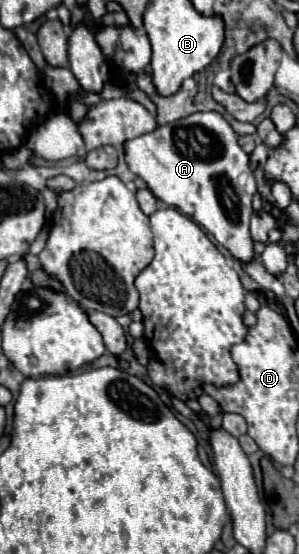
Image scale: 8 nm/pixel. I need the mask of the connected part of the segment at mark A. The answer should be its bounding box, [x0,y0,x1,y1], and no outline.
[124,114,256,264]

